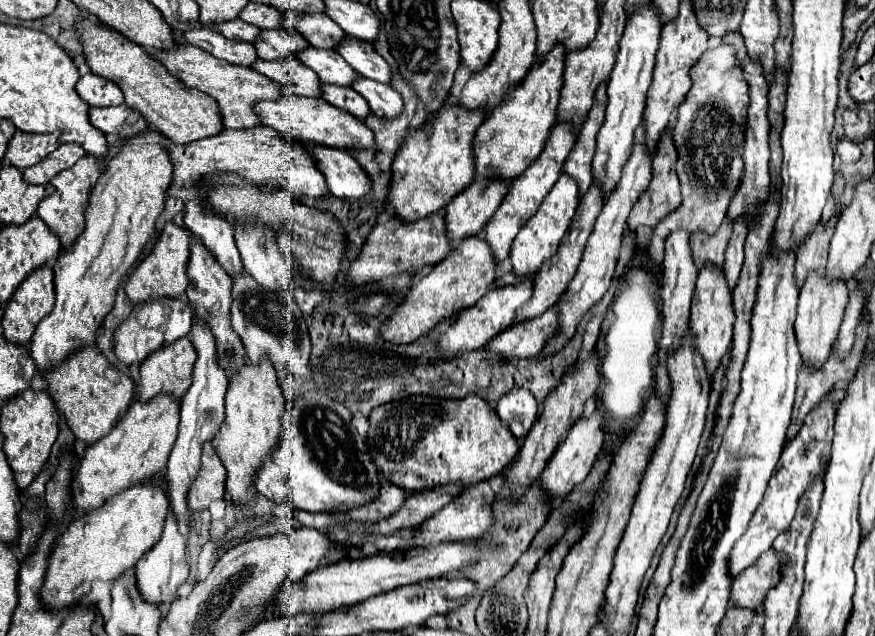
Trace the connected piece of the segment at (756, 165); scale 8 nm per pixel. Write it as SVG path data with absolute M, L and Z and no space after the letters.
M752 60L748 64L744 64L744 78L748 82L748 94L750 94L750 106L748 106L748 122L746 122L746 142L744 142L744 176L734 192L734 198L730 202L728 208L728 216L730 220L736 220L738 216L748 214L748 218L752 218L756 214L756 204L768 198L768 186L770 186L770 176L768 176L768 158L770 158L770 150L768 150L768 130L770 130L770 122L768 122L768 82L762 74L762 64Z

